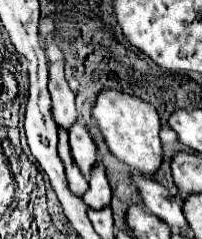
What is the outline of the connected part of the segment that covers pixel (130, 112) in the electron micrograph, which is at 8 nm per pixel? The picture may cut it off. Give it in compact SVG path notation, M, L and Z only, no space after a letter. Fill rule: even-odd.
M105 87L97 95L91 115L97 123L97 127L101 129L111 153L119 161L123 161L131 171L137 171L143 175L153 175L159 169L161 159L163 159L163 149L161 149L161 141L159 141L161 123L159 123L159 115L153 105L141 101L139 97Z

